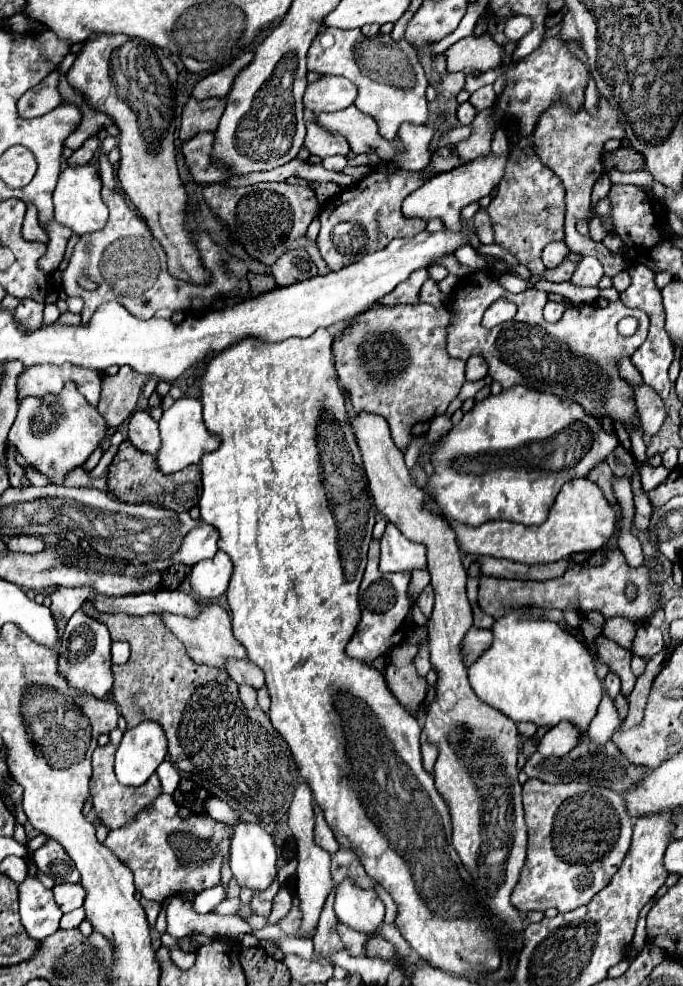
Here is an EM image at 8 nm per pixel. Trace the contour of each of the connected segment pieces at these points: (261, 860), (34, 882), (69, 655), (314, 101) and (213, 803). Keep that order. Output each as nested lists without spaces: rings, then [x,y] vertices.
[[[237,823],[231,839],[231,871],[239,887],[265,891],[271,887],[277,875],[277,851],[273,837],[259,823]]]
[[[27,877],[23,883],[19,883],[19,903],[21,903],[21,923],[31,938],[41,941],[59,929],[63,913],[53,899],[53,891],[45,889],[45,885],[37,877]]]
[[[85,611],[73,613],[67,621],[65,633],[61,637],[59,649],[59,673],[67,679],[67,683],[81,695],[81,697],[95,697],[105,699],[113,687],[113,673],[111,673],[111,637],[107,625],[89,617]]]
[[[321,75],[315,83],[309,83],[303,93],[305,111],[331,113],[353,105],[355,101],[355,85],[345,77]]]
[[[217,797],[205,799],[205,811],[217,821],[223,821],[223,823],[229,823],[229,825],[237,823],[237,809],[231,807],[229,803],[217,799]]]

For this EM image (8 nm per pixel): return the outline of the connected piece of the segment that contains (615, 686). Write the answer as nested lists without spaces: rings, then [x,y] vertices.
[[[609,671],[607,677],[605,677],[605,689],[609,693],[609,697],[615,697],[619,691],[621,691],[621,681],[619,681],[619,675]]]

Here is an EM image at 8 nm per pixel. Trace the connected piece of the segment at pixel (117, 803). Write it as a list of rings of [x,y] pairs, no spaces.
[[[107,743],[105,747],[97,747],[95,755],[93,755],[93,777],[91,777],[91,801],[93,801],[95,813],[107,825],[107,829],[123,827],[127,821],[131,821],[143,807],[147,807],[161,793],[161,783],[159,783],[159,777],[155,773],[141,787],[121,785],[113,773],[113,757],[115,757],[113,743]]]

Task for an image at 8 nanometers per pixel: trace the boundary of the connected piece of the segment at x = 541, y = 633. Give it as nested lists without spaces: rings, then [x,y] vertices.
[[[513,609],[507,615],[495,619],[491,627],[491,633],[493,633],[491,647],[485,649],[481,657],[469,667],[469,683],[473,691],[483,703],[499,709],[503,715],[511,717],[515,723],[533,721],[539,727],[541,725],[553,727],[559,721],[567,719],[575,723],[581,731],[585,731],[591,719],[595,717],[603,697],[603,687],[601,687],[601,681],[597,679],[595,661],[591,653],[585,649],[581,641],[565,633],[557,623],[547,621],[543,617],[531,619],[523,615],[525,615],[525,609]]]

